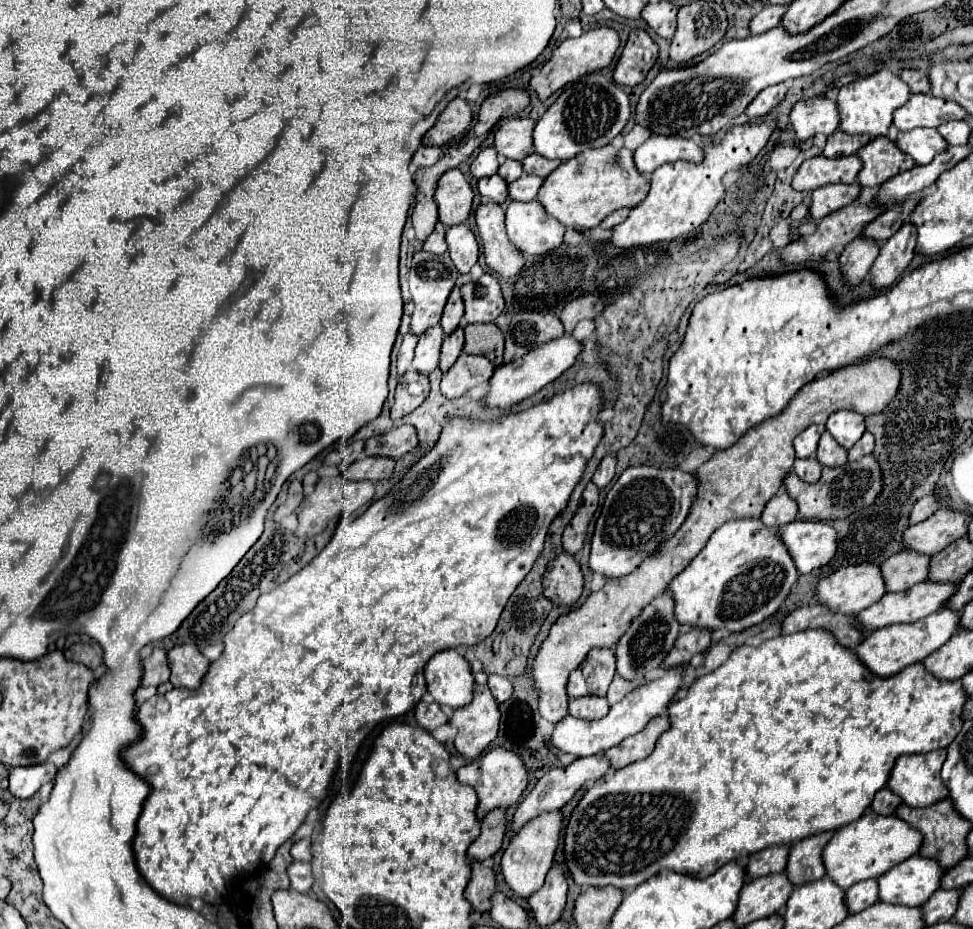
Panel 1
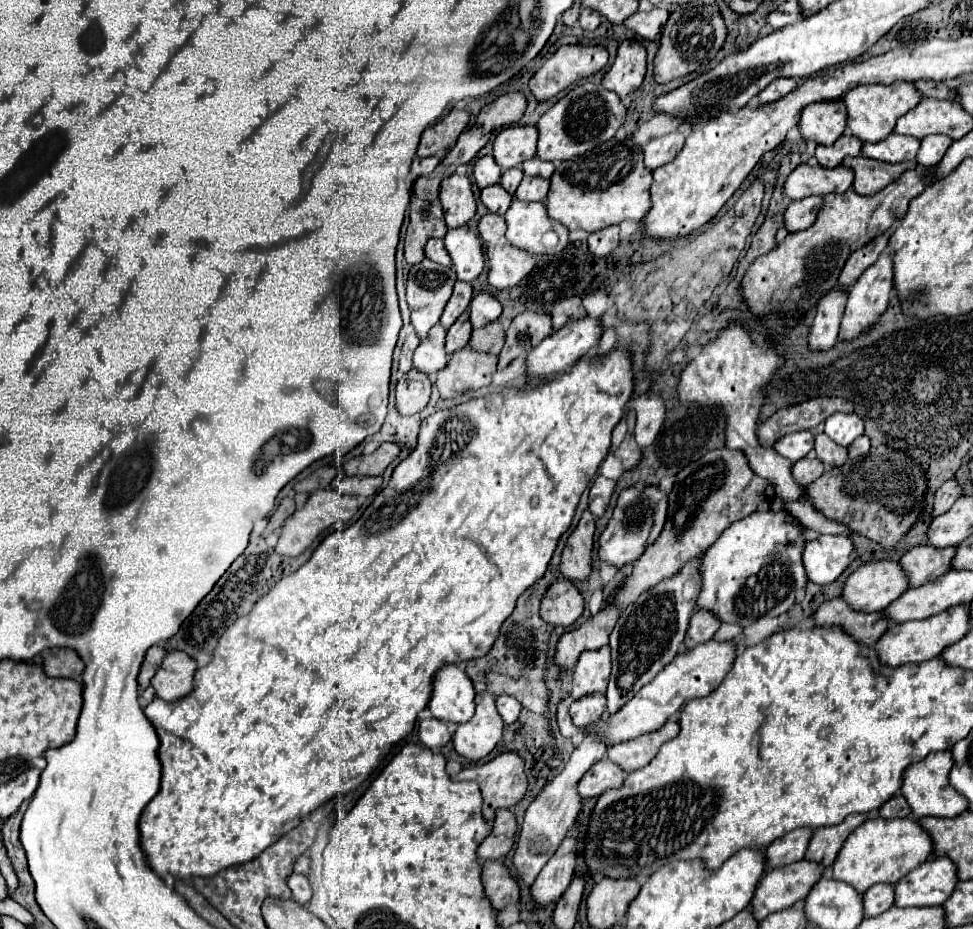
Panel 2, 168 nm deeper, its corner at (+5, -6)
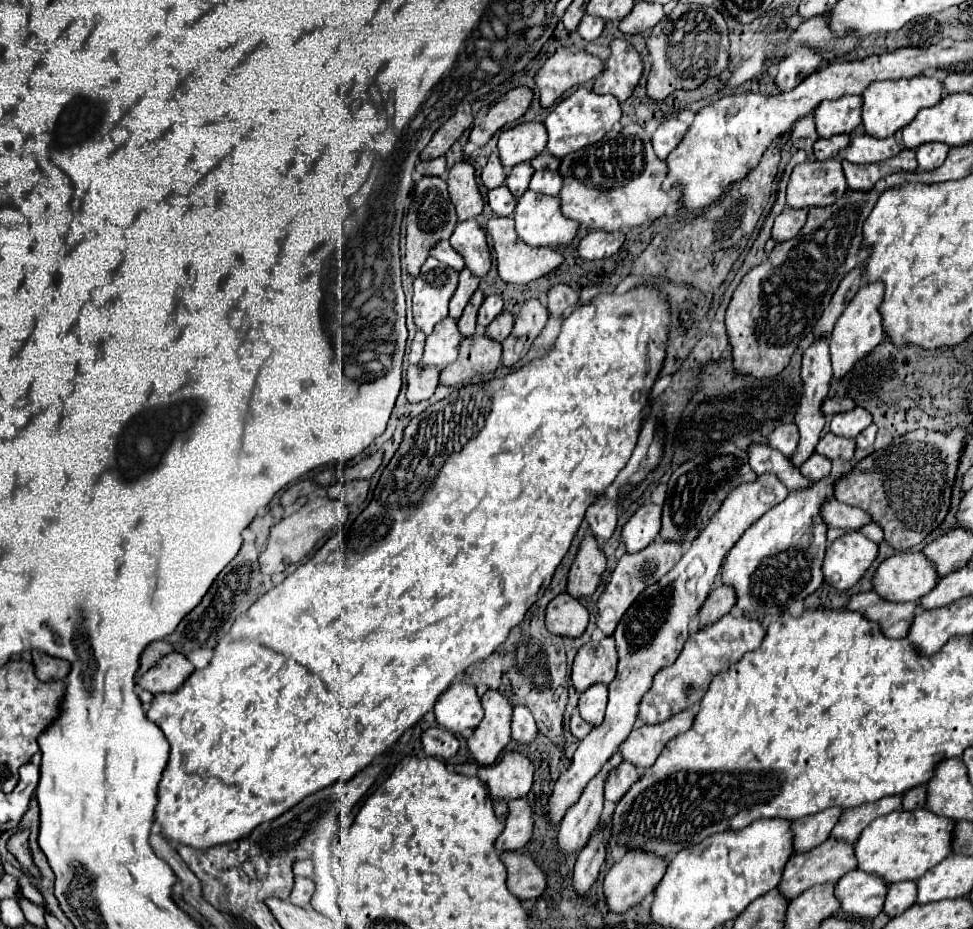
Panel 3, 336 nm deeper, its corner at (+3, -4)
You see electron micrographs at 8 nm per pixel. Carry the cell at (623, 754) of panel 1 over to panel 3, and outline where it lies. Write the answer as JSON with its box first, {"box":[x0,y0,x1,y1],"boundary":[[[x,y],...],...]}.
{"box":[619,709,695,769],"boundary":[[[687,709],[659,725],[641,725],[641,727],[633,729],[631,735],[619,747],[623,759],[629,763],[635,763],[641,769],[651,767],[655,763],[655,759],[659,757],[659,753],[663,751],[663,747],[673,737],[691,729],[693,719],[695,719],[695,713],[691,709]]]}

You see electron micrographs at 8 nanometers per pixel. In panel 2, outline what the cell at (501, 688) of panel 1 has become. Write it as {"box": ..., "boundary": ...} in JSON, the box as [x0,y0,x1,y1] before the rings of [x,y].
{"box":[495,695,521,723],"boundary":[[[499,695],[499,697],[495,699],[495,703],[497,703],[497,711],[499,711],[499,715],[503,717],[505,723],[517,721],[517,715],[519,715],[519,711],[521,711],[521,703],[519,703],[515,697]]]}

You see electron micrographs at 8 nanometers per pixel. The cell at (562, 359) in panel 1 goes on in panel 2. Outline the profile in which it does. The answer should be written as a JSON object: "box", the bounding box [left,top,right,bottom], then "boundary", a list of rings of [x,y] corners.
{"box":[139,316,633,883],"boundary":[[[587,316],[581,321],[571,321],[565,325],[565,329],[555,331],[525,357],[527,379],[547,381],[549,377],[571,367],[567,373],[557,375],[553,381],[541,383],[535,389],[505,389],[503,393],[471,399],[463,405],[427,417],[421,425],[415,451],[409,455],[409,459],[395,467],[389,485],[373,499],[365,513],[345,531],[329,533],[315,549],[311,559],[297,569],[297,573],[283,577],[281,583],[277,583],[257,601],[249,615],[239,617],[233,625],[229,625],[229,629],[225,629],[215,647],[213,661],[195,673],[195,689],[179,701],[167,703],[163,699],[155,699],[145,707],[145,715],[153,723],[159,737],[157,755],[163,767],[163,779],[159,793],[147,803],[139,817],[139,831],[141,849],[147,855],[147,863],[161,879],[173,877],[177,881],[191,883],[193,877],[213,877],[221,869],[253,861],[285,833],[295,829],[317,807],[357,789],[379,765],[381,757],[413,729],[419,711],[429,703],[435,671],[447,663],[483,657],[491,649],[501,623],[515,609],[517,597],[543,577],[559,537],[571,525],[581,493],[609,451],[611,431],[623,417],[623,407],[631,397],[633,373],[627,351],[613,349],[601,367],[581,359],[590,349],[598,347],[602,333],[600,319]]]}

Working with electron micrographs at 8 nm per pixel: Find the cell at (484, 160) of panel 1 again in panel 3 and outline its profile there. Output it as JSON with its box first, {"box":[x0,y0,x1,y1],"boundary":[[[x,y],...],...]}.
{"box":[481,151,507,189],"boundary":[[[493,151],[493,153],[489,155],[489,161],[487,161],[483,173],[481,173],[481,181],[483,181],[483,185],[485,185],[487,189],[495,189],[495,187],[503,185],[505,179],[507,179],[505,169],[503,169],[503,165],[501,165],[501,161],[499,161],[497,151]]]}

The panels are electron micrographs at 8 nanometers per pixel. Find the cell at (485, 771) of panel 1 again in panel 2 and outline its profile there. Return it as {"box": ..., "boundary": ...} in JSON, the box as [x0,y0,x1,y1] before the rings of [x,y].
{"box":[453,753,527,823],"boundary":[[[501,753],[499,757],[495,757],[495,759],[491,759],[491,761],[483,763],[483,765],[463,769],[453,779],[455,781],[475,781],[479,785],[481,795],[483,795],[483,819],[487,823],[493,821],[497,809],[513,807],[515,803],[519,803],[523,799],[523,795],[527,791],[527,777],[523,773],[523,761],[515,753]]]}

